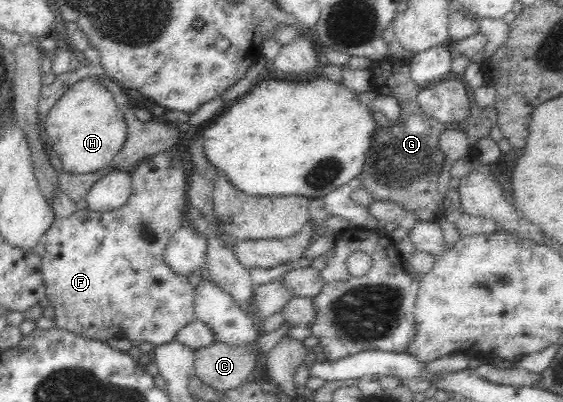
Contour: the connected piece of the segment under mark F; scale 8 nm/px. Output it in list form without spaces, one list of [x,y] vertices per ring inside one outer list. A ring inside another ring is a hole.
[[[168,149],[157,152],[152,156],[146,157],[130,170],[132,192],[128,202],[119,209],[108,212],[96,212],[92,209],[78,209],[72,216],[61,219],[56,218],[51,227],[45,232],[45,253],[41,257],[41,270],[44,283],[46,284],[46,298],[50,301],[50,315],[54,319],[57,328],[72,332],[73,334],[84,336],[88,339],[95,339],[106,342],[109,338],[119,338],[136,340],[140,343],[149,342],[150,344],[160,346],[166,342],[173,341],[180,328],[193,322],[194,313],[194,296],[195,288],[184,276],[177,276],[164,261],[164,253],[168,246],[168,241],[179,228],[184,225],[184,212],[188,204],[186,198],[186,176],[188,176],[188,167],[186,160],[189,158],[187,153],[183,154],[182,150]]]

